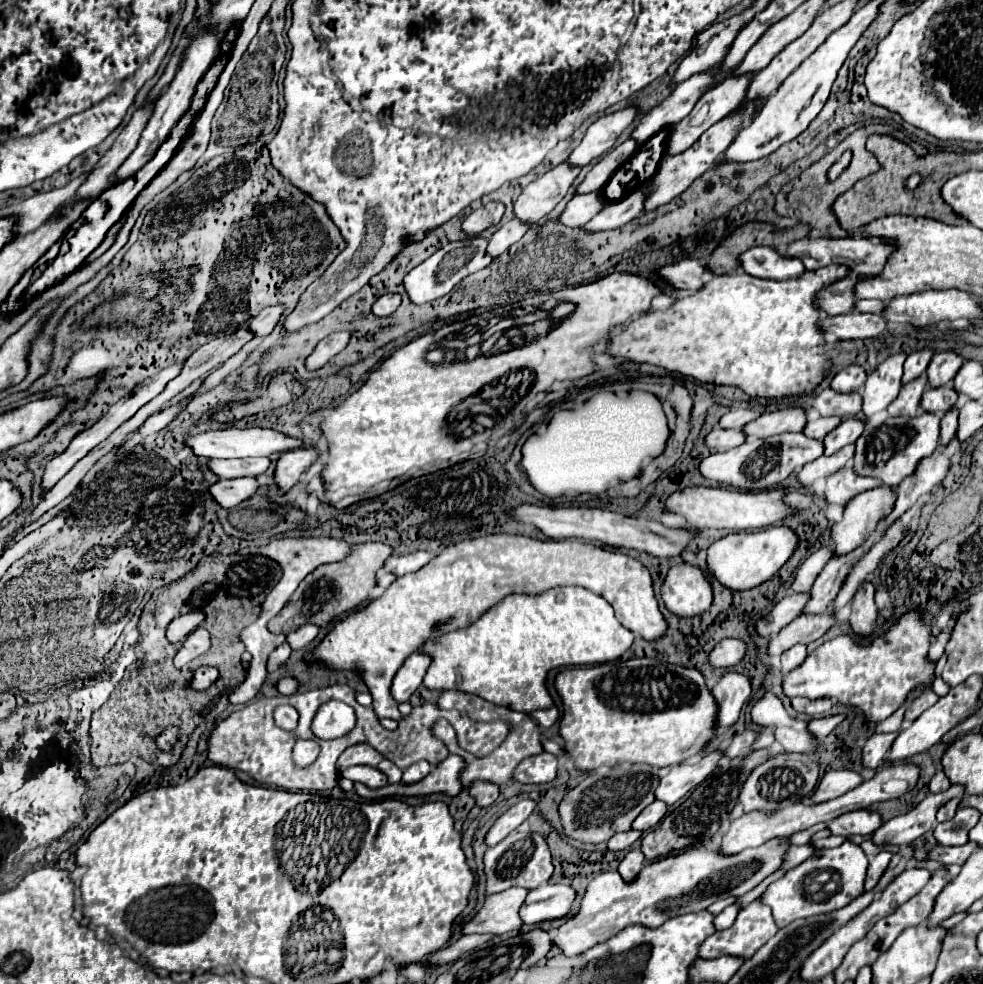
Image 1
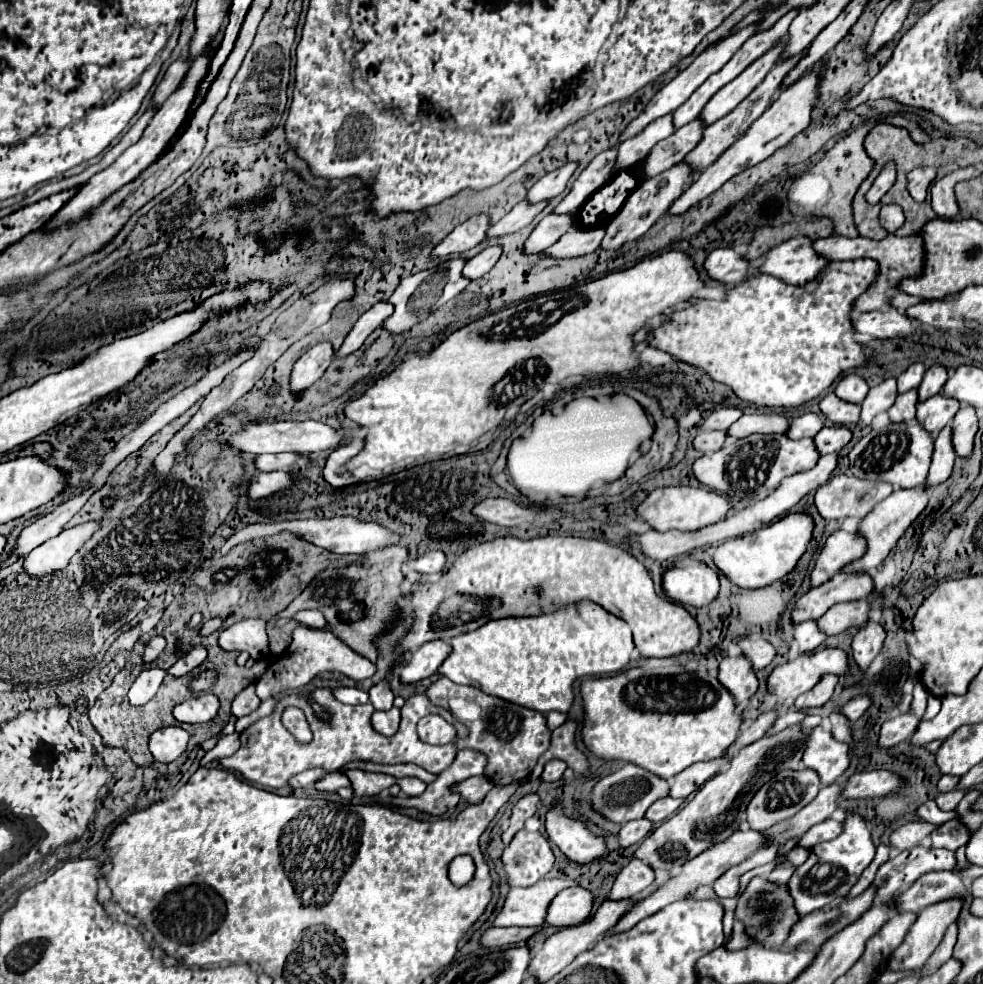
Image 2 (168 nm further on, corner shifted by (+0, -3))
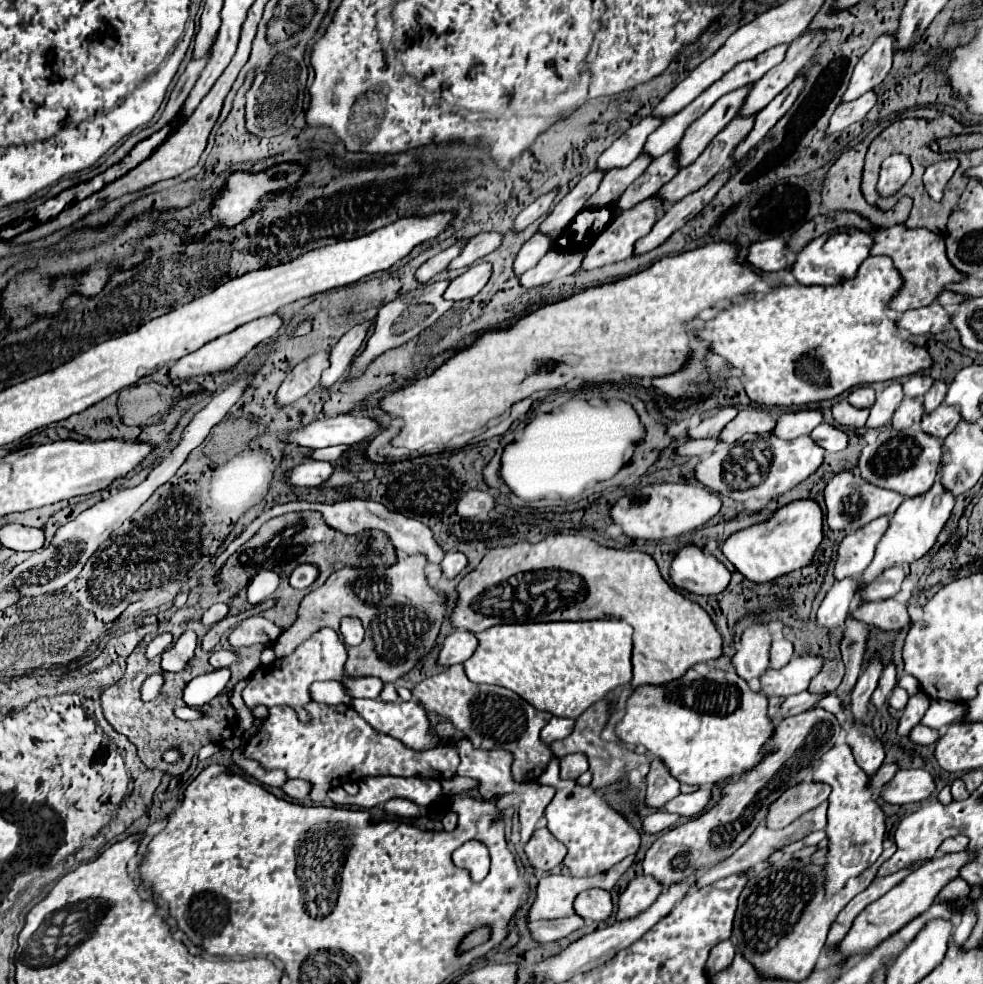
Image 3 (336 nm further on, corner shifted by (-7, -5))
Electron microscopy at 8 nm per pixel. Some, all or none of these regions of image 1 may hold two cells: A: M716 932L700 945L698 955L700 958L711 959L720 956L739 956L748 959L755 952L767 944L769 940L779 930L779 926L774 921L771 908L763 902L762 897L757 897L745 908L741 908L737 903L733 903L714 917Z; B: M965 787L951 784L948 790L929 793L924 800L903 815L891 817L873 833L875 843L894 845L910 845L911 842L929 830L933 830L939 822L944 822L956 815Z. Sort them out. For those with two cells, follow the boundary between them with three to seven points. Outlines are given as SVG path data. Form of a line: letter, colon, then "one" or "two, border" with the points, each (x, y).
A: two, border (740, 907), (735, 920), (728, 927), (716, 932)
B: two, border (960, 798), (956, 796), (951, 797), (937, 810), (937, 822)

